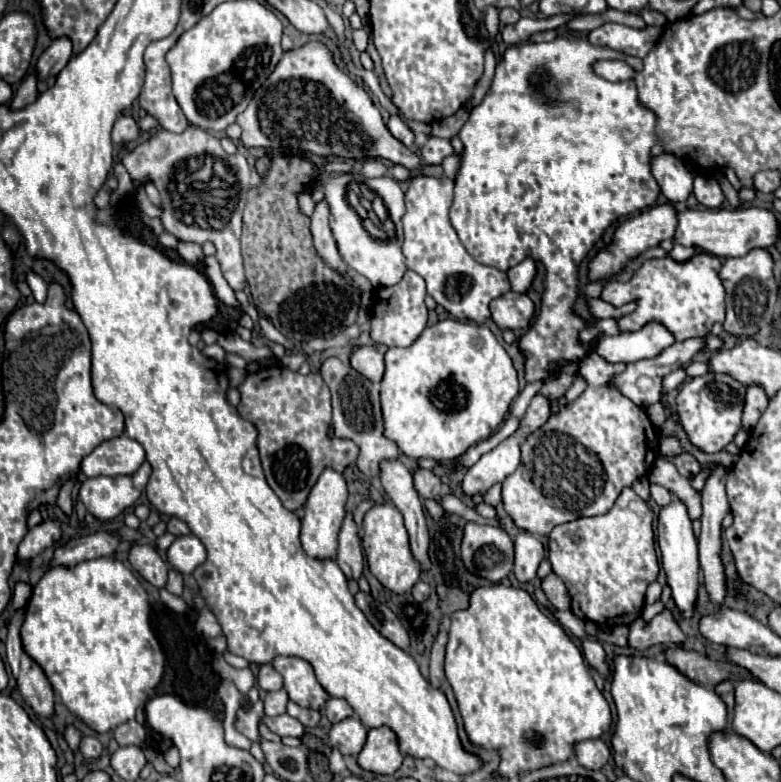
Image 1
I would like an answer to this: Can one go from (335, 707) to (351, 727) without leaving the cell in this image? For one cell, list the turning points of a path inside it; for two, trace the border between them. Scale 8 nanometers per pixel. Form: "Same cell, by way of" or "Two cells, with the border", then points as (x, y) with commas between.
Two cells, with the border (331, 725), (341, 722), (342, 720), (344, 720), (344, 718), (349, 718), (350, 716), (355, 715)

